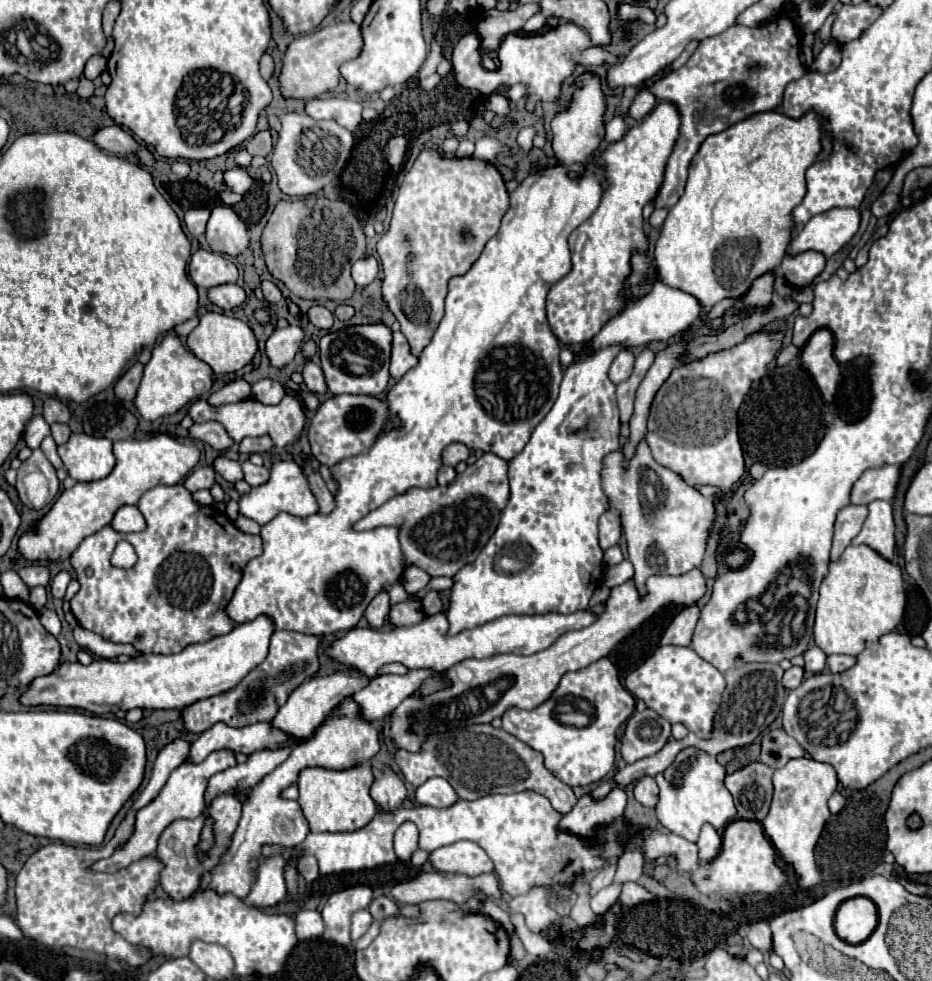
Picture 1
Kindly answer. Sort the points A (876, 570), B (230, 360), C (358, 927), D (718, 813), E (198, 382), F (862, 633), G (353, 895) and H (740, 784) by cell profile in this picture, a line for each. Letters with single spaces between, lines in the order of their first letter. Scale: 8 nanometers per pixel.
A F
B
C
D
E
G
H

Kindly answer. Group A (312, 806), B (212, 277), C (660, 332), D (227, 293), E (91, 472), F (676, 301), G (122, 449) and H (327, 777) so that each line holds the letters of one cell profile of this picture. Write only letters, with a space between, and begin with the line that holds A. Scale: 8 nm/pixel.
A H
B
C F
D
E
G

